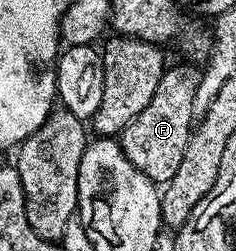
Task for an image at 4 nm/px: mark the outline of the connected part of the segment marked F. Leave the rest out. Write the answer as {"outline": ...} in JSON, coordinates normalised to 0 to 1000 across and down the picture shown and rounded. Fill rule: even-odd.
{"outline":[[[835,255],[801,259],[818,263],[720,259],[674,319],[674,351],[657,351],[657,382],[640,382],[640,414],[623,414],[623,430],[606,430],[606,446],[589,446],[589,462],[572,462],[572,478],[555,478],[555,494],[538,494],[538,510],[521,510],[504,538],[530,629],[555,637],[555,653],[572,653],[572,669],[589,669],[606,701],[669,733],[708,729],[725,701],[742,701],[742,681],[775,637],[775,606],[792,606],[801,538],[826,498],[826,351],[843,351],[856,267]]]}

